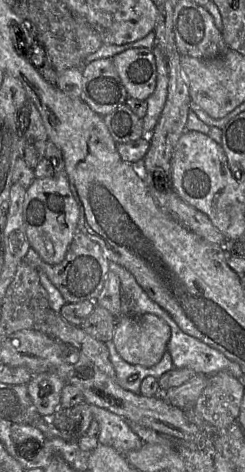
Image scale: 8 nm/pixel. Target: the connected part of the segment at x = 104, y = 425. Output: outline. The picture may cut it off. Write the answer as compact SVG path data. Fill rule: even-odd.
M90 405L90 410L99 425L99 444L111 446L125 456L143 445L140 437L121 416L95 405Z

